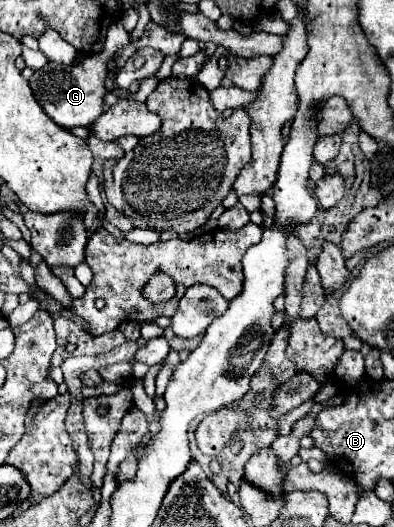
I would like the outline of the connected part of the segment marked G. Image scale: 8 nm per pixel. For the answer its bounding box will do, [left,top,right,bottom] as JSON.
[31,19,130,128]

